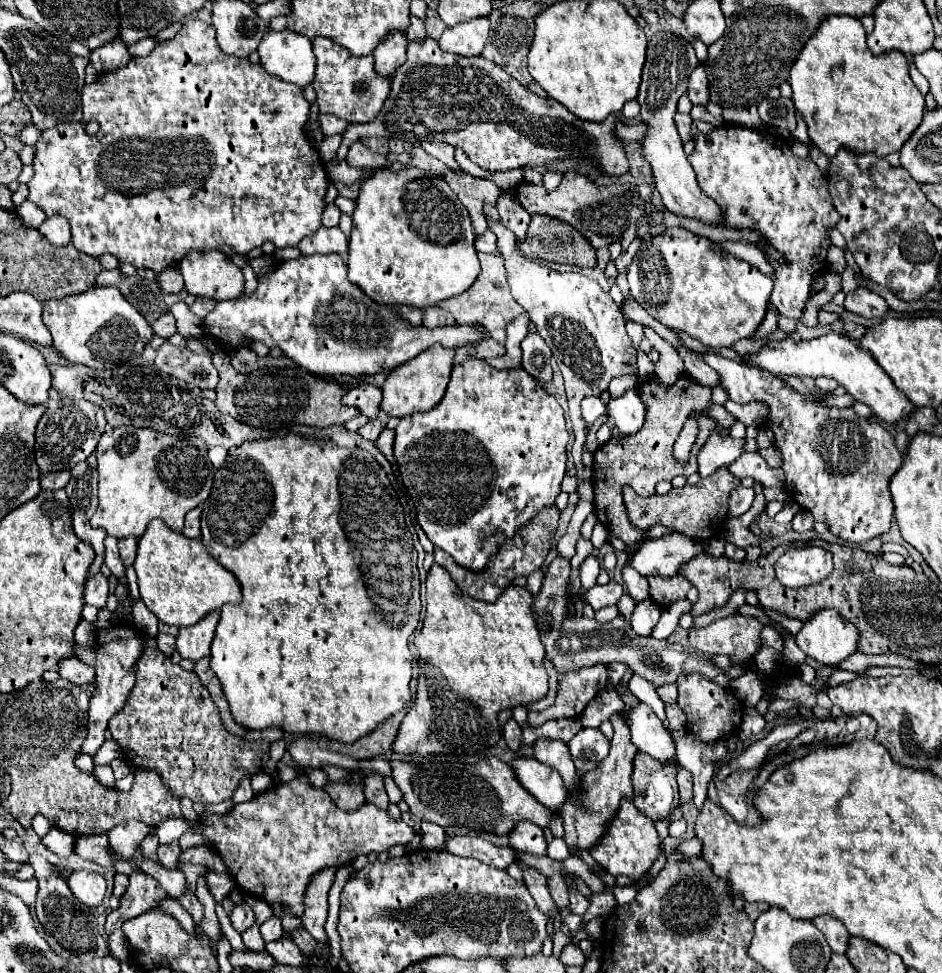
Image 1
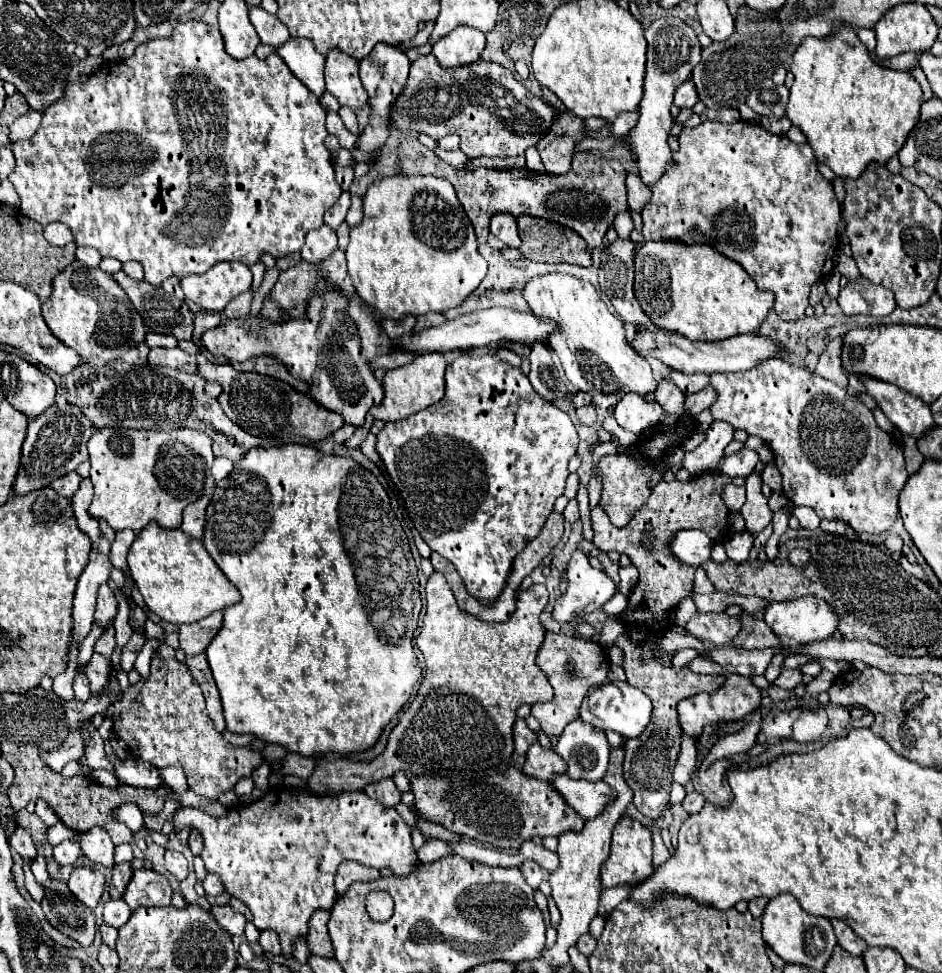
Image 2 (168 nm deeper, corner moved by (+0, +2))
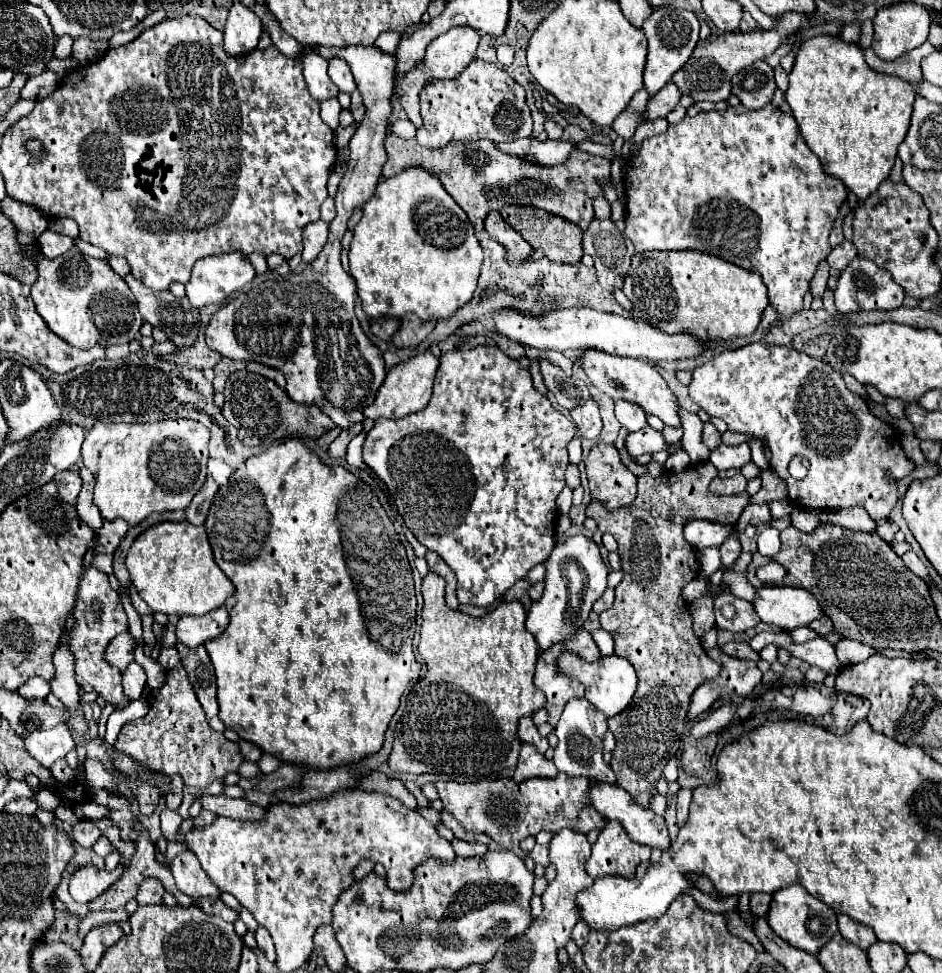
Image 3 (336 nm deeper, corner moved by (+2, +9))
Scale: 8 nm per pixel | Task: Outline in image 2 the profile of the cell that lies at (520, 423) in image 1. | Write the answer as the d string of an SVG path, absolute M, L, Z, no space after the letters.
M461 355L451 365L447 365L443 399L437 401L435 405L407 417L407 419L401 419L397 423L385 423L385 427L377 433L375 451L379 453L379 457L381 457L387 473L389 473L389 477L393 479L395 487L399 489L399 493L405 501L405 509L407 509L415 529L421 533L423 541L431 547L431 551L441 553L447 561L451 561L455 565L455 569L459 571L459 575L465 583L465 589L467 589L467 593L471 593L471 597L481 601L481 605L493 605L493 601L501 595L503 587L507 585L507 577L511 573L511 565L513 565L517 553L523 551L525 545L539 535L545 519L553 511L555 499L563 495L565 481L567 481L567 475L569 475L567 463L575 455L577 443L579 443L579 437L577 437L577 431L575 431L569 415L563 413L553 403L539 397L535 393L531 381L527 379L527 375L521 373L519 367L513 367L507 361L497 359L497 355L481 355L481 357Z

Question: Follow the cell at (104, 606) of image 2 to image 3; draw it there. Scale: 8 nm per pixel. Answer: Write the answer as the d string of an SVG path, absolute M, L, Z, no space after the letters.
M97 568L85 570L81 584L79 584L79 594L77 594L77 604L75 604L75 618L77 626L73 628L71 634L71 650L75 656L75 676L81 686L91 684L103 700L113 702L117 708L127 706L127 698L121 688L121 674L113 670L107 662L103 662L103 652L105 646L121 632L127 632L127 614L119 602L119 594L111 588L107 574L99 572Z

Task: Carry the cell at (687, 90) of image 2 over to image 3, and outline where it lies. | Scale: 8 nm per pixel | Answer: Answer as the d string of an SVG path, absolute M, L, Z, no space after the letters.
M669 82L665 88L659 90L659 94L655 94L649 104L647 104L647 120L657 120L657 118L665 118L681 100L681 90Z

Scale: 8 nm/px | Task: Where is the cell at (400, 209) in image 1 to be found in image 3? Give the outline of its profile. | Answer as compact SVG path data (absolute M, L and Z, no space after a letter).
M407 168L397 176L379 180L375 194L363 206L363 218L353 230L349 248L349 274L355 278L363 310L371 318L387 314L401 318L407 312L415 312L421 320L449 318L471 300L477 288L481 262L483 250L467 214L441 186L441 180L423 168Z

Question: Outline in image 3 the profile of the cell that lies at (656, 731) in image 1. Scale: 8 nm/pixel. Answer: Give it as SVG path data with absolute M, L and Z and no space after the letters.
M563 652L559 658L557 658L557 668L561 674L565 676L571 676L575 680L583 683L585 686L585 698L599 710L603 712L607 718L613 718L617 714L621 714L631 702L633 702L633 696L637 692L637 674L633 670L633 666L621 658L617 658L617 654L611 654L611 656L603 656L599 662L585 662L583 658L579 658L575 652Z

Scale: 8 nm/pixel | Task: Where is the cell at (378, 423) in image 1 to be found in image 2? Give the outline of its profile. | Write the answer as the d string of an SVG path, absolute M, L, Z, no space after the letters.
M367 415L367 425L359 427L359 429L355 431L355 435L353 435L349 441L345 441L345 447L347 447L347 449L357 449L357 447L365 441L365 437L369 435L371 425L373 425L373 417L371 417L371 415Z

